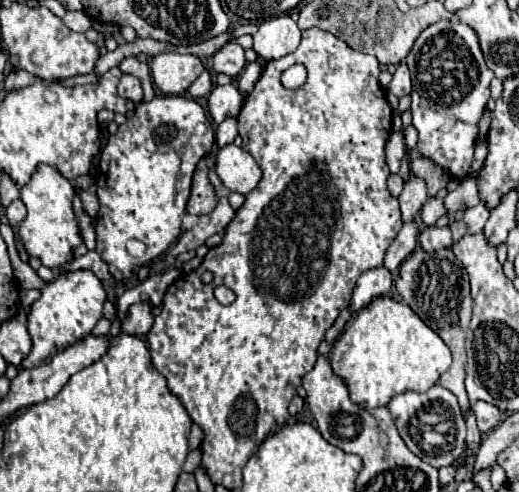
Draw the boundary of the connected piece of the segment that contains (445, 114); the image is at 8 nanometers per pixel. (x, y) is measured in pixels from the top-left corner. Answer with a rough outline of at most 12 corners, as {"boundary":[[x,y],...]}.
{"boundary":[[461,21],[407,55],[417,149],[451,177],[473,159],[493,71]]}

